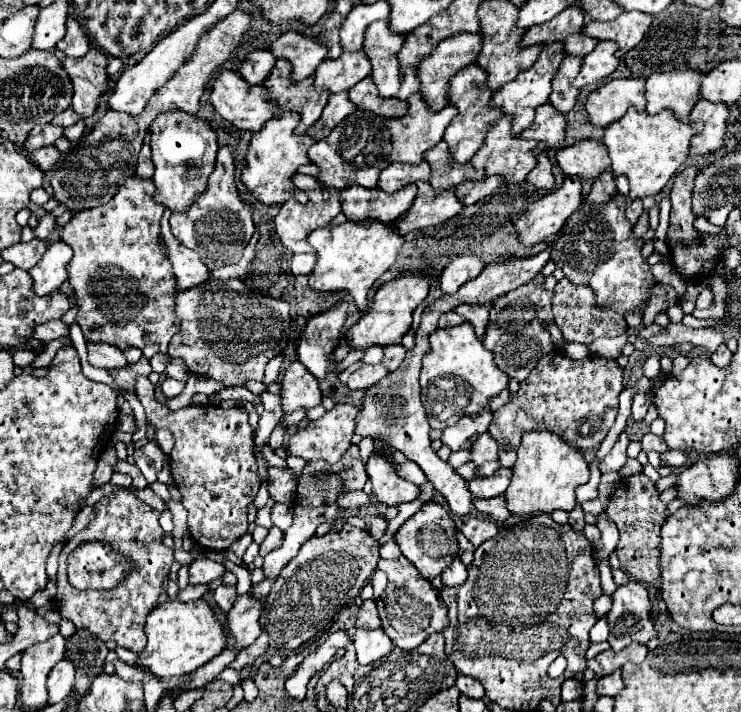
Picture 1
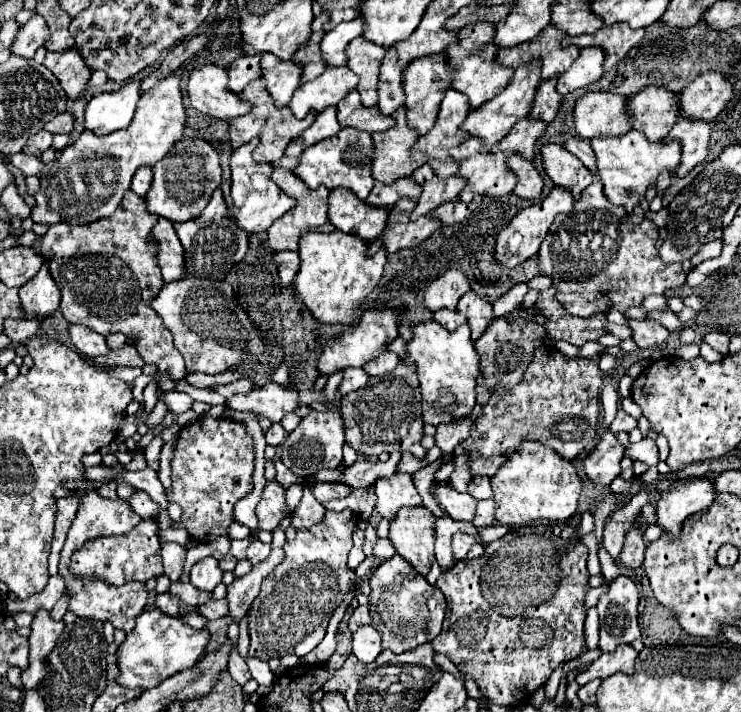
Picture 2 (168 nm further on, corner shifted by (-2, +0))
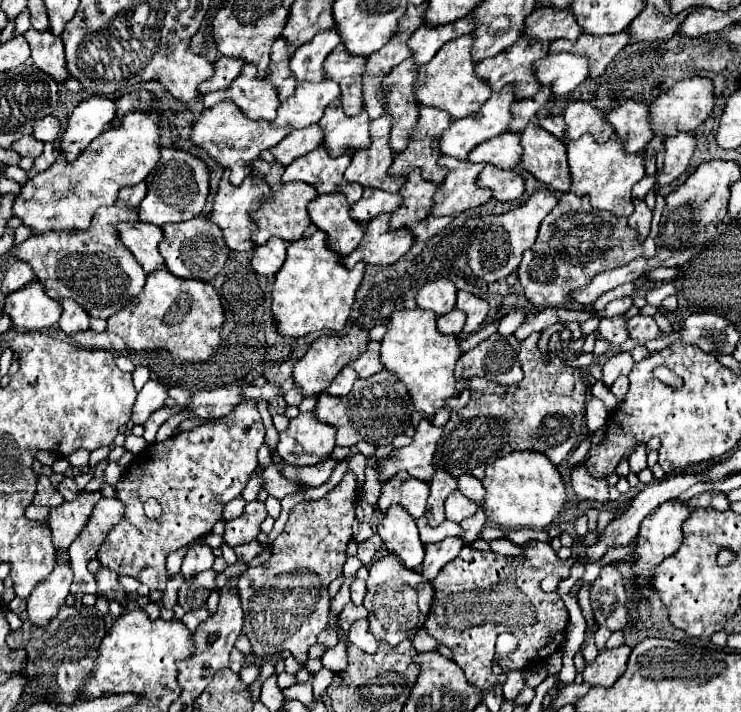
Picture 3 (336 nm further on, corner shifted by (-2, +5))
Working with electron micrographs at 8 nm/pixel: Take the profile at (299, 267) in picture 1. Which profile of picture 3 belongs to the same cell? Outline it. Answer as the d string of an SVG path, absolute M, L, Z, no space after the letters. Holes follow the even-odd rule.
M272 238L264 246L256 248L254 258L252 258L252 268L258 274L274 276L280 264L284 264L284 256L286 256L286 242L280 238Z

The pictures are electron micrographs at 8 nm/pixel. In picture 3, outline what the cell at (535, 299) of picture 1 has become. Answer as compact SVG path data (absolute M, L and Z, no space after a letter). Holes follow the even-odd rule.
M494 334L460 356L456 364L456 376L466 380L480 376L508 386L516 384L522 380L518 348L520 342L516 336L502 338L500 334Z

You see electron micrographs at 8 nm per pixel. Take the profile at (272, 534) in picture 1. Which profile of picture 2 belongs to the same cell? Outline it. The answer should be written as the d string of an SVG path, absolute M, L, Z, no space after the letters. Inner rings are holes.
M258 539L252 541L250 547L248 547L248 551L246 551L246 559L248 559L252 565L264 561L268 555L270 555L270 545L266 545L266 543L258 541Z

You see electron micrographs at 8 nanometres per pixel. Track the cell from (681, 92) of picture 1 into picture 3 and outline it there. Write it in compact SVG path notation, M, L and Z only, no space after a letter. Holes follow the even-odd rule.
M628 100L626 104L608 112L606 122L614 126L616 136L628 136L626 152L640 152L654 138L650 124L650 104L642 100Z

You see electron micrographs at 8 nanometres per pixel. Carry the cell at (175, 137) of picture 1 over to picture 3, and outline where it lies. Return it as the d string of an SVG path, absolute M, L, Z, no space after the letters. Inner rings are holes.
M164 148L164 156L156 164L156 168L148 174L146 184L148 184L148 194L138 206L140 220L156 226L164 226L170 222L184 222L204 212L206 196L210 192L210 168L202 158L186 150L170 148L166 154Z

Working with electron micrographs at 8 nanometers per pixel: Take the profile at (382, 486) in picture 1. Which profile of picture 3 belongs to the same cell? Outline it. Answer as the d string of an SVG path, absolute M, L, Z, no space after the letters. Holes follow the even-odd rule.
M400 472L384 484L382 496L378 500L378 508L386 512L390 504L400 504L414 518L420 518L426 510L426 498L428 498L428 484L410 478L406 472ZM400 478L408 478L408 480L400 482Z

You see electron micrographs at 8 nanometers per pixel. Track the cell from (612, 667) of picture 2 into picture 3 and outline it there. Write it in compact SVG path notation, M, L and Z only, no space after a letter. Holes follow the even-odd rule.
M620 646L600 652L594 662L586 664L586 670L582 672L584 682L592 686L610 688L626 672L628 656L630 656L630 646Z

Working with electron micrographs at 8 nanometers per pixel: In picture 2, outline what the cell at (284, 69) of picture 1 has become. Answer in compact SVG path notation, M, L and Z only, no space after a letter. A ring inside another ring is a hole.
M260 79L248 83L244 87L244 91L240 93L240 97L244 101L248 101L252 105L252 109L250 109L250 113L240 115L240 117L234 117L232 121L228 121L230 123L230 129L228 129L226 141L230 143L232 149L238 149L240 145L244 145L244 143L248 143L252 139L260 139L260 145L254 149L254 161L256 163L260 163L260 161L262 163L272 163L272 161L280 159L284 155L286 145L294 137L298 137L306 127L310 127L312 121L314 121L314 117L306 117L304 121L298 121L296 117L292 117L292 113L288 113L286 107L284 109L276 109L272 105L272 97L268 97L268 91L264 89L264 83Z

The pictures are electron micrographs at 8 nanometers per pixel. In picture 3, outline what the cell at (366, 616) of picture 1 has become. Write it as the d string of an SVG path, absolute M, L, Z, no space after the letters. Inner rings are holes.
M352 602L348 606L344 606L344 610L340 612L340 626L344 632L348 632L348 628L352 626L352 622L360 620L360 618L368 618L368 610L364 606L354 606Z

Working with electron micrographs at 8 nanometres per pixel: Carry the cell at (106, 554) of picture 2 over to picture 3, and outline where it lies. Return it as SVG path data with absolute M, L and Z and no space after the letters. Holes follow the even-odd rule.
M248 400L236 406L226 418L212 420L144 448L132 460L130 468L126 468L122 480L114 484L118 498L126 504L126 512L106 534L98 550L98 560L118 574L138 578L150 590L164 590L168 580L166 556L212 532L212 526L222 518L224 506L248 484L250 474L258 466L256 452L262 442L262 418L256 402ZM148 498L156 498L162 506L158 520L150 520L144 512Z

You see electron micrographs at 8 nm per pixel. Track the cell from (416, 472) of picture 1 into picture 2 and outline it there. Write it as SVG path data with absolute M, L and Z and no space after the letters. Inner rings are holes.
M392 453L386 463L366 461L366 459L356 461L356 463L352 463L352 465L344 471L340 483L350 485L350 487L368 487L368 485L374 485L376 479L394 475L398 461L400 461L400 453Z

